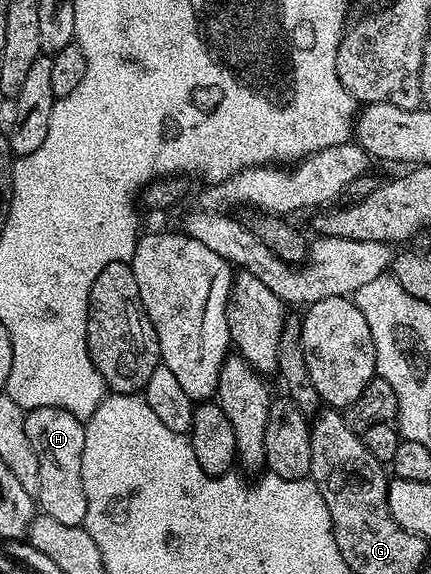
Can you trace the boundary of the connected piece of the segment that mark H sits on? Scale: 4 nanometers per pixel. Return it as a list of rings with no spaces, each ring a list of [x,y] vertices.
[[[39,406],[26,411],[25,432],[29,432],[29,444],[37,452],[37,464],[41,464],[41,488],[37,495],[42,513],[58,523],[82,526],[85,520],[85,488],[81,484],[81,452],[85,452],[85,426],[69,412],[52,406]]]

